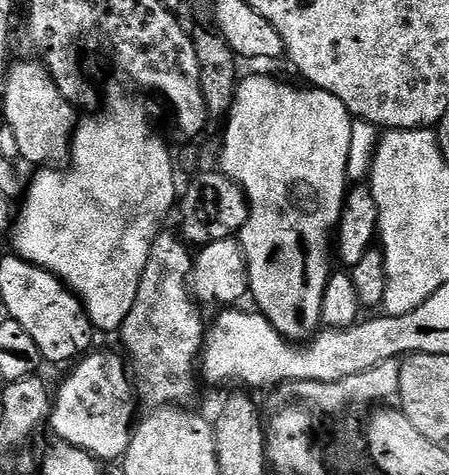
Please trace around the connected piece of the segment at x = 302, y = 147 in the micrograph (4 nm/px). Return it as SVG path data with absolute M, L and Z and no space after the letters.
M250 75L237 84L237 91L234 94L234 105L230 110L229 118L224 123L226 132L222 135L222 167L221 174L227 175L233 183L239 183L242 191L246 194L246 200L250 206L246 224L240 232L242 252L246 255L246 272L250 275L249 294L254 295L257 310L271 323L285 339L291 341L306 341L319 330L322 321L322 306L324 305L324 289L328 285L332 274L330 259L332 263L332 243L326 240L326 231L333 232L338 226L342 210L346 204L346 193L348 190L348 157L349 147L352 145L352 125L355 120L352 118L349 109L336 97L327 91L320 91L316 87L301 85L293 87L290 83L281 83L278 79L269 79L266 75Z

